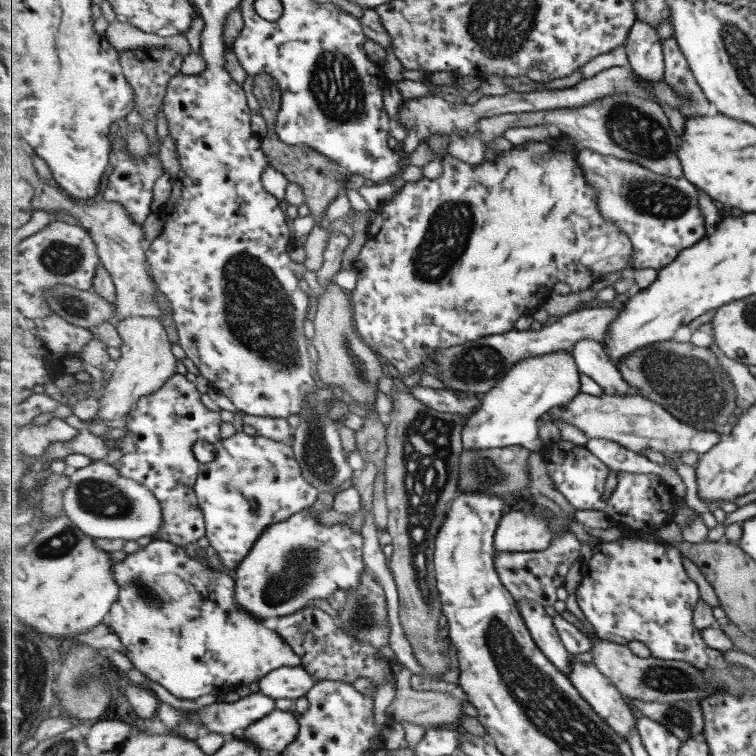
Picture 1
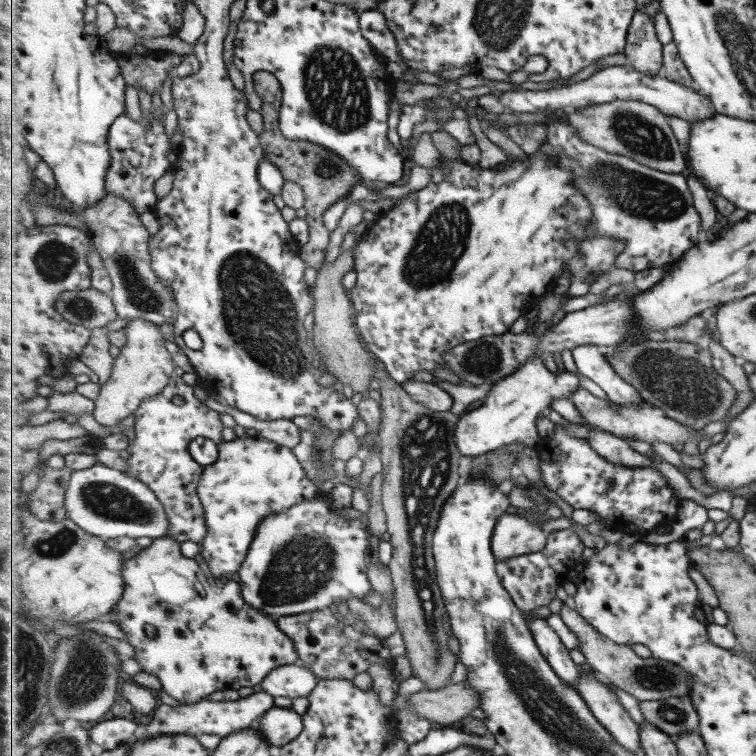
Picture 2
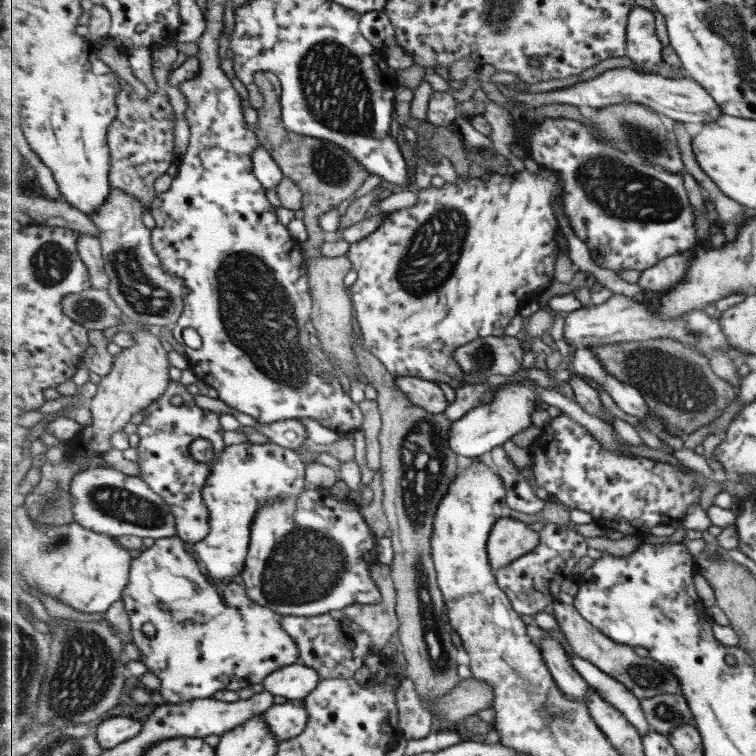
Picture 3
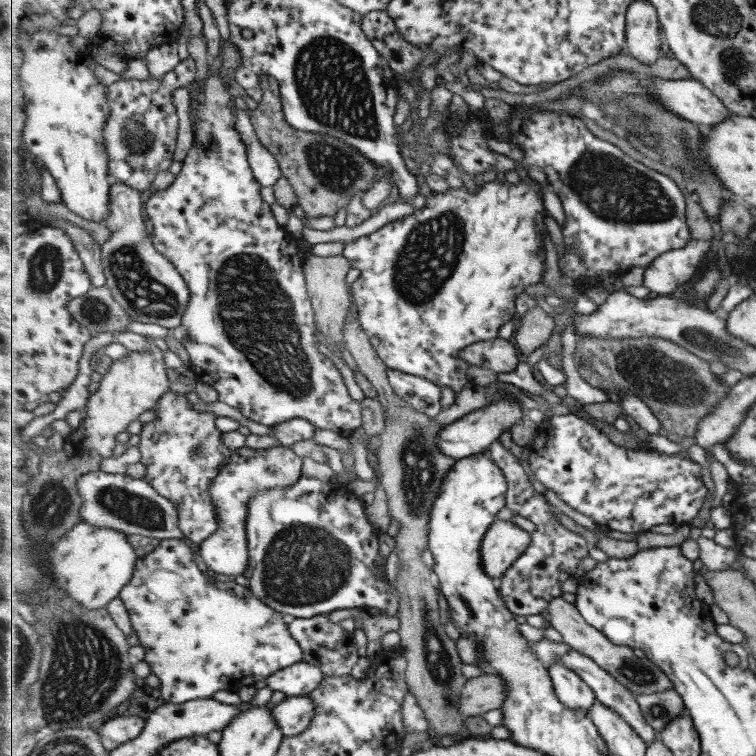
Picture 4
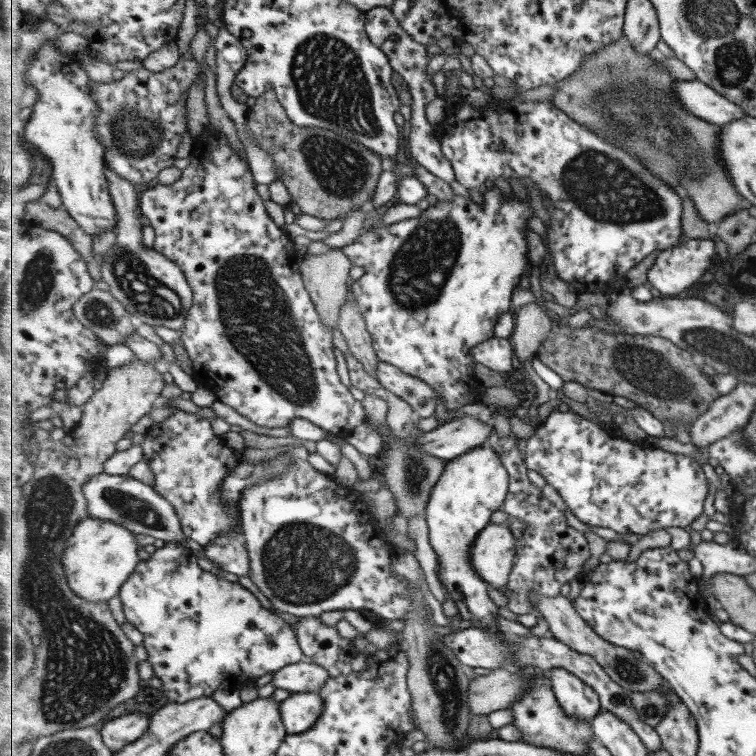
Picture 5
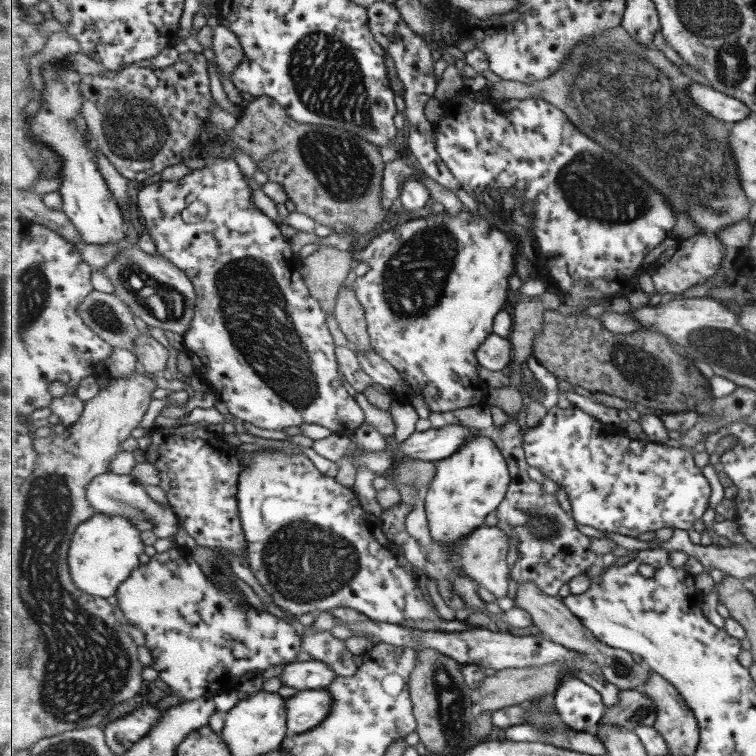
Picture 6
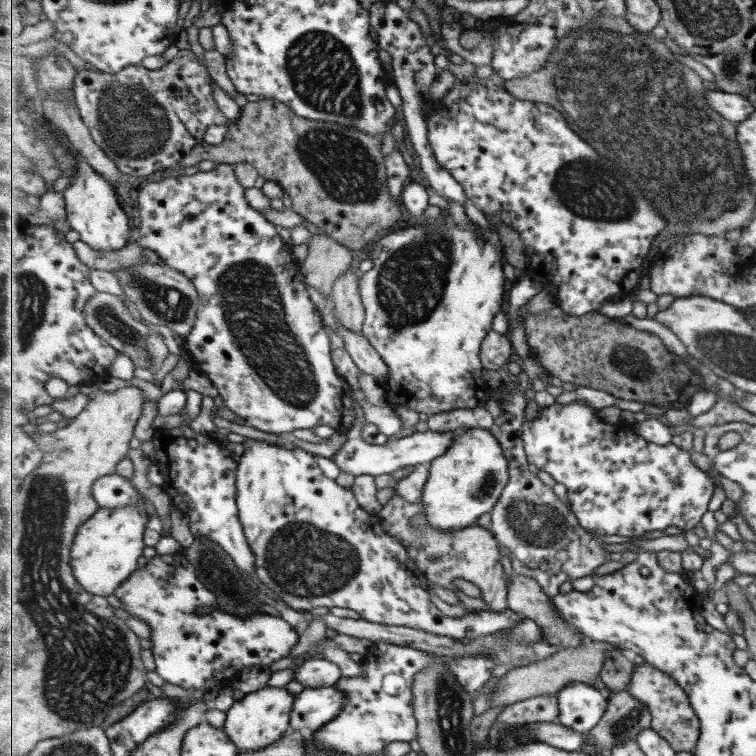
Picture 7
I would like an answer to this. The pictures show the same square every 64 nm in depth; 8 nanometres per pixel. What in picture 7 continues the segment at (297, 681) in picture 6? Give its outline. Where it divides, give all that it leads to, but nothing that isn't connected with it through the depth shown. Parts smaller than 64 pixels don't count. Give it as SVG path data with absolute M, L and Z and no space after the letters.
M323 658L303 662L296 671L294 680L300 681L305 689L308 689L334 686L343 678L343 672L338 664Z

